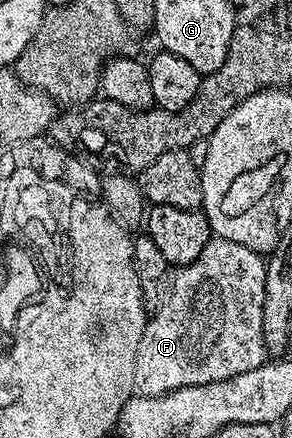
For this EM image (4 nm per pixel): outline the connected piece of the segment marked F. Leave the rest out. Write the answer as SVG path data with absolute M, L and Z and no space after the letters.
M216 235L202 247L202 255L198 255L194 263L173 268L166 281L168 290L156 314L153 317L151 314L144 323L134 367L135 392L145 397L161 397L182 387L218 383L265 364L262 335L265 264L265 258L250 247L242 247L242 243L234 243L226 235Z

